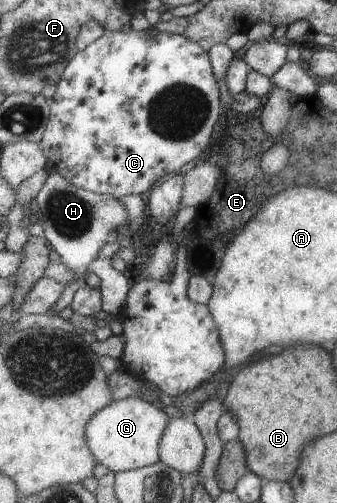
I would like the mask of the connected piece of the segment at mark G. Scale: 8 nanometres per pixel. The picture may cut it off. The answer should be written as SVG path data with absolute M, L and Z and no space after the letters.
M143 395L116 399L89 421L86 427L88 445L98 462L116 473L154 465L160 461L160 442L169 421L160 403Z

